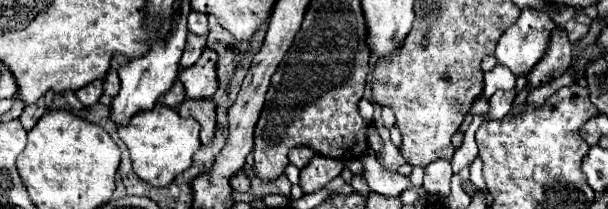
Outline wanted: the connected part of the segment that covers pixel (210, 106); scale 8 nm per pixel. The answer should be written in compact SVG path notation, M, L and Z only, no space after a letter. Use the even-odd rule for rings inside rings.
M186 98L180 104L178 114L184 118L196 118L202 124L202 130L200 130L202 144L210 144L216 128L216 104L212 98L196 98L196 100Z

